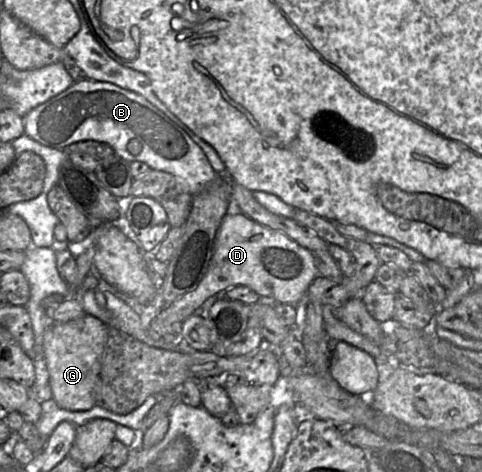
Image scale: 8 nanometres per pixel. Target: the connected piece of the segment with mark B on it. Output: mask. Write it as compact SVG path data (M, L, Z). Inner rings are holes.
M87 78L74 82L59 95L31 110L23 117L23 121L24 134L44 146L62 150L71 144L85 140L107 143L114 149L115 155L129 163L140 161L147 164L151 170L173 175L182 189L192 196L202 192L220 176L211 167L203 150L182 128L140 94L109 82Z

